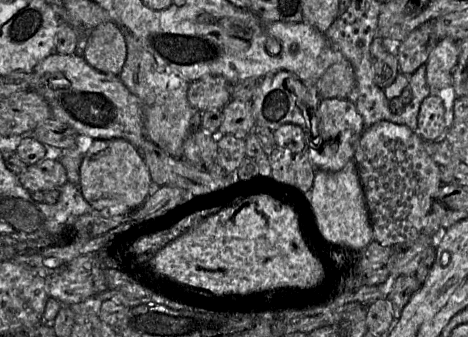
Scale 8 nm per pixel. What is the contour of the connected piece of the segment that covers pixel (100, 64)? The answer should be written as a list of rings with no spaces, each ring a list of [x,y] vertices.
[[[108,24],[79,53],[89,66],[118,79],[126,67],[128,45],[122,29],[117,24]]]

